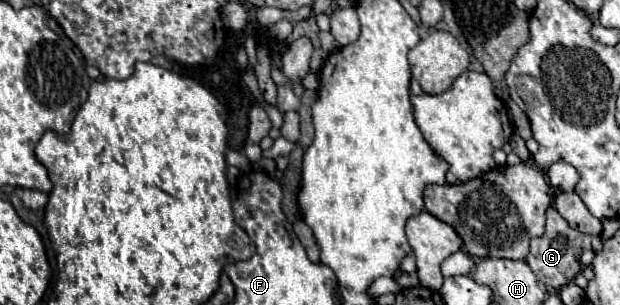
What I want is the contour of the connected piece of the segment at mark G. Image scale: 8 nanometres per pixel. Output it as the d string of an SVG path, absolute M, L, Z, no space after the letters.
M549 208L547 212L547 228L545 234L541 238L533 238L531 240L531 250L527 254L527 264L531 266L531 270L537 274L537 278L551 288L561 288L567 282L571 282L579 272L581 272L581 262L579 256L585 250L585 246L591 246L591 236L581 234L577 230L573 230L555 208Z

